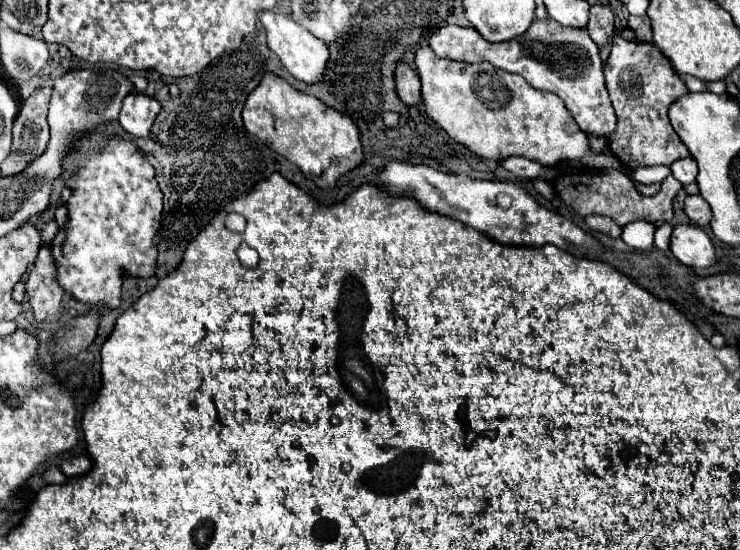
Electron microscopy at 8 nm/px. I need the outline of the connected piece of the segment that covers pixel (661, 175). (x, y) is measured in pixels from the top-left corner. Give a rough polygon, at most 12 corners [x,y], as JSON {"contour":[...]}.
{"contour":[[668,165],[626,169],[640,183],[662,183]]}

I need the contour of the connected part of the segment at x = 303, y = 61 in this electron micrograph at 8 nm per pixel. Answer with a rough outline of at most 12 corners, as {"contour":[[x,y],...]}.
{"contour":[[262,11],[268,47],[292,77],[324,83],[330,49],[290,15]]}

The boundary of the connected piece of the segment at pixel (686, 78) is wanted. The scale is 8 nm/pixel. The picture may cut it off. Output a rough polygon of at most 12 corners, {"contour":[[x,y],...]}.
{"contour":[[683,73],[679,77],[691,92],[707,90],[704,82]]}

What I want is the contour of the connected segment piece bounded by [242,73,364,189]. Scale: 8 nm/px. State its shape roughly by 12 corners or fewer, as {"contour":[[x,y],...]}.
{"contour":[[266,73],[246,129],[320,189],[362,163],[352,119]]}

